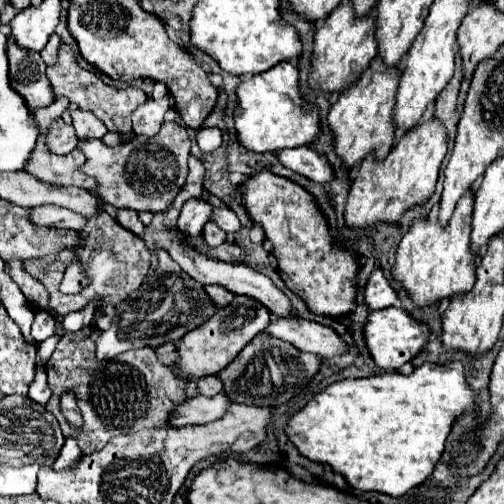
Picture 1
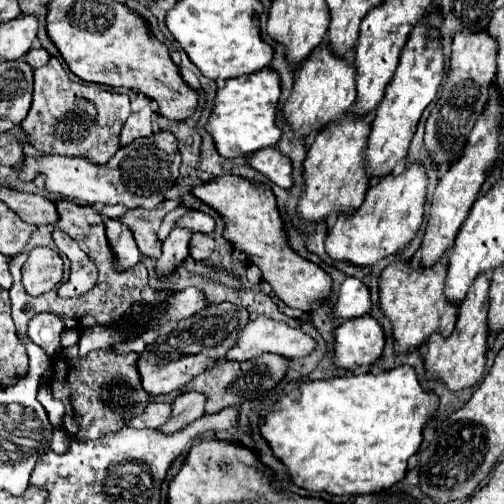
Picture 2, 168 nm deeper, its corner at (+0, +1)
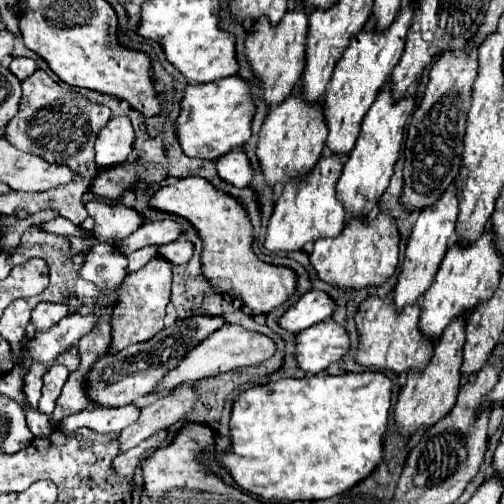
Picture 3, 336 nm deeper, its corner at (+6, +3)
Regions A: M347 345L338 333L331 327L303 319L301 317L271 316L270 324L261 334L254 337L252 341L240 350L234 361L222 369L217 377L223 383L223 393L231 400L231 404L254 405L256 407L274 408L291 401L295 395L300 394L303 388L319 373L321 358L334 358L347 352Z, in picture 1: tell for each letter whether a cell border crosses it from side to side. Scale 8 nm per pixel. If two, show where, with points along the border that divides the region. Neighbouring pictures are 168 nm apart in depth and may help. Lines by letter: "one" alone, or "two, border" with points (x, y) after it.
A: two, border (263, 332), (281, 340), (286, 340), (299, 350), (311, 352), (320, 358)

